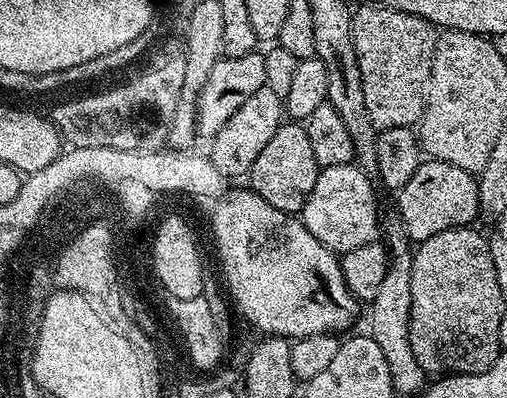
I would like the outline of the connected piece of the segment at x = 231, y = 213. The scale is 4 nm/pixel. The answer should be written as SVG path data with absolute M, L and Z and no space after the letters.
M250 187L231 189L219 203L211 213L211 229L215 232L215 249L223 264L221 277L238 316L240 313L253 328L260 329L260 334L288 339L322 333L339 335L342 329L354 323L361 305L345 283L340 258L325 247L321 239L313 239L298 216L273 207L273 203L265 203Z

